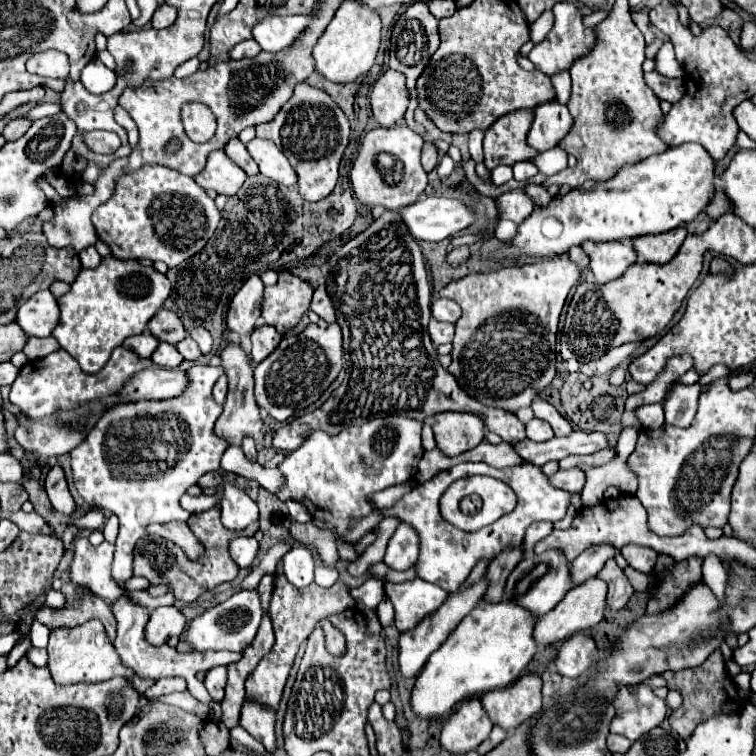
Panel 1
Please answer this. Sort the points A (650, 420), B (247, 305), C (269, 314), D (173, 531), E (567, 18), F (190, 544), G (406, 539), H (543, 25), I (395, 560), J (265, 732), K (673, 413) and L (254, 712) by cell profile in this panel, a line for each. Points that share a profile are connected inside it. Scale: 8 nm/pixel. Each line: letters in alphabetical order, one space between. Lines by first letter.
A
B
C
D F
E
G I
H
J L
K

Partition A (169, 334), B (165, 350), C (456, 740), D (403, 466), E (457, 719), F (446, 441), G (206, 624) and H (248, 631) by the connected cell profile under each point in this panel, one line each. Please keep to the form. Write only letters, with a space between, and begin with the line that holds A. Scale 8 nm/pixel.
A
B
C E
D
F
G H

